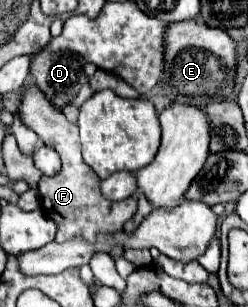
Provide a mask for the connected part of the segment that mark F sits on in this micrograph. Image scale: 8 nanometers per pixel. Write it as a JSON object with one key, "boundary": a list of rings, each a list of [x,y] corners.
{"boundary":[[[33,84],[23,86],[23,98],[21,98],[17,112],[23,118],[23,124],[27,128],[31,128],[47,146],[51,146],[61,156],[61,164],[63,164],[61,172],[55,176],[41,176],[41,180],[37,184],[37,190],[41,196],[41,206],[47,212],[47,216],[57,224],[55,242],[65,242],[75,234],[81,234],[83,238],[87,238],[87,242],[95,242],[97,234],[121,232],[123,224],[137,210],[137,196],[113,202],[101,194],[101,190],[99,190],[101,180],[81,158],[79,128],[75,124],[71,124],[59,110],[55,110],[51,106],[51,102],[47,102],[43,98],[43,92],[39,88],[35,88]]]}

